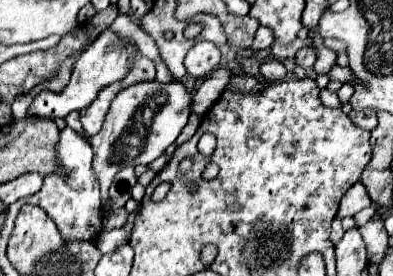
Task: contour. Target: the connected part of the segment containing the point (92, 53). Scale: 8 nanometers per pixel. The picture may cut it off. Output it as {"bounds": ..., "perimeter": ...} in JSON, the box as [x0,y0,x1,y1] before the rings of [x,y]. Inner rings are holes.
{"bounds":[28,30,138,120],"perimeter":[[[104,30],[98,40],[82,54],[82,58],[76,62],[74,70],[72,70],[72,78],[68,82],[68,86],[62,92],[50,92],[50,90],[42,90],[34,102],[28,108],[28,116],[44,116],[48,120],[56,120],[56,118],[64,118],[68,116],[72,110],[82,110],[90,104],[90,100],[96,98],[96,94],[112,84],[122,80],[128,74],[130,68],[130,58],[138,52],[136,46],[126,46],[126,40],[112,34],[110,30]]]}

